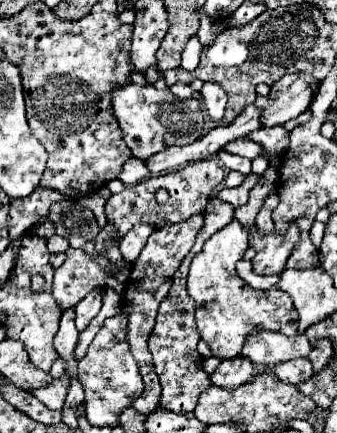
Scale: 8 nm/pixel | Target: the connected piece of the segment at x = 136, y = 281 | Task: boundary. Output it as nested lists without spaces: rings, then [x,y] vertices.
[[[197,213],[193,217],[189,217],[187,221],[175,223],[175,225],[167,225],[163,229],[157,229],[151,233],[145,249],[141,251],[139,259],[133,263],[131,269],[131,277],[127,281],[125,293],[123,293],[123,301],[121,301],[121,311],[127,313],[129,317],[129,327],[127,327],[127,341],[131,347],[131,353],[139,365],[141,377],[143,377],[143,393],[139,397],[135,397],[131,401],[131,407],[137,413],[151,413],[153,409],[157,409],[157,397],[161,395],[161,385],[157,381],[157,373],[153,369],[153,359],[151,353],[147,349],[147,337],[155,325],[155,317],[157,317],[157,309],[159,303],[167,297],[167,291],[171,287],[173,281],[173,273],[179,269],[181,261],[187,257],[187,253],[191,251],[193,243],[195,243],[195,235],[203,225],[203,217]]]

